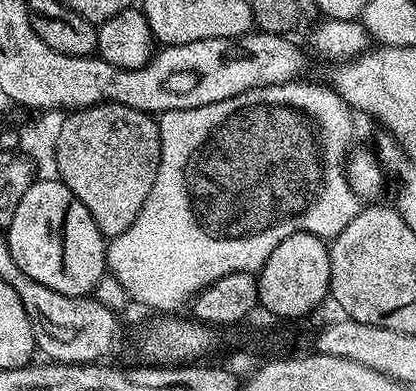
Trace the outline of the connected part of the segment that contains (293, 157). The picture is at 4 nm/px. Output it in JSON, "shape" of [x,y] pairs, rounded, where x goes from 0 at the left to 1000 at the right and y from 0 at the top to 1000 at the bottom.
{"shape":[[[733,202],[683,207],[668,217],[625,217],[599,233],[584,233],[555,253],[536,253],[526,263],[507,263],[498,274],[466,279],[413,279],[385,292],[377,322],[387,358],[387,394],[382,396],[382,437],[373,448],[373,468],[353,514],[334,540],[325,570],[305,581],[281,606],[260,619],[252,639],[252,673],[260,696],[286,724],[296,724],[296,744],[305,744],[313,772],[332,770],[358,790],[377,795],[425,795],[435,777],[457,760],[471,762],[486,739],[498,737],[517,714],[558,698],[615,701],[642,673],[651,642],[671,632],[690,601],[712,596],[745,596],[774,611],[798,611],[810,604],[844,560],[873,529],[858,494],[844,471],[841,445],[834,440],[834,394],[849,361],[849,299],[841,274],[825,251],[788,215],[750,217]]]}

